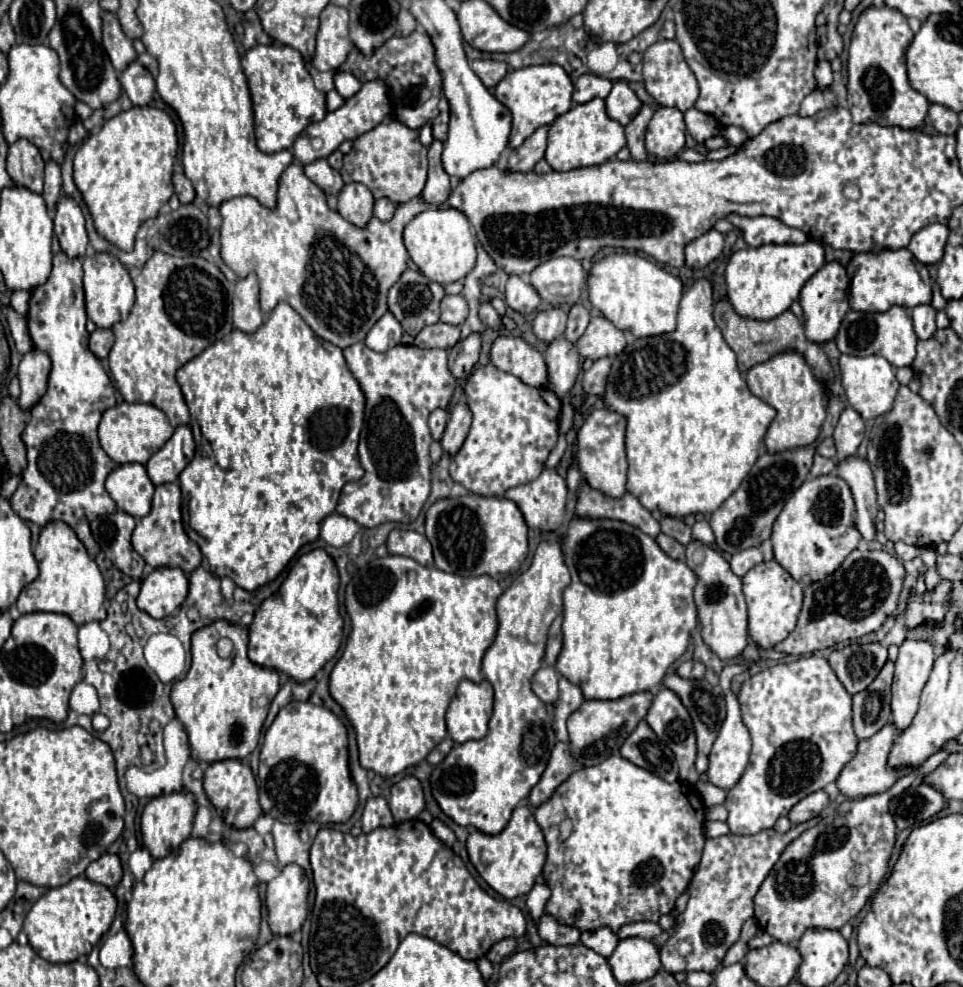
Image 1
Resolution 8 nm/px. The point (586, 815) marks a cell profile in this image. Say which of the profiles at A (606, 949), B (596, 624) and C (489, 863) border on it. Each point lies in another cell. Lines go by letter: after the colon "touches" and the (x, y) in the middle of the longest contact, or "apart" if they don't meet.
A: touches (599, 928)
B: apart
C: touches (544, 842)

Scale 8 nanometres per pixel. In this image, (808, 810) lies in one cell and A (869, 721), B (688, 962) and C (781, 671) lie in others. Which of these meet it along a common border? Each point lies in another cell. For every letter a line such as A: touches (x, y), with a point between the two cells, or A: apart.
A: apart
B: touches (806, 821)
C: touches (803, 798)

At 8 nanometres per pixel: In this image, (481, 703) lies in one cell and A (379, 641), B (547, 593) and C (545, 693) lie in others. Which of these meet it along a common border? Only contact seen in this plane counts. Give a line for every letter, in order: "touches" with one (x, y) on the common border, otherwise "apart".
A: touches (454, 696)
B: touches (489, 718)
C: apart

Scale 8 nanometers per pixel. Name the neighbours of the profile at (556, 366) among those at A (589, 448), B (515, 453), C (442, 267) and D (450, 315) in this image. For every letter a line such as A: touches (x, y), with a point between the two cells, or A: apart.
A: apart
B: touches (553, 392)
C: apart
D: apart

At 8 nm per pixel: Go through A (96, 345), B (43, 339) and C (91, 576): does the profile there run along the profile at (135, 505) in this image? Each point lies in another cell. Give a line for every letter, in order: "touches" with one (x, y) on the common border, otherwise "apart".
A: apart
B: touches (107, 490)
C: apart

